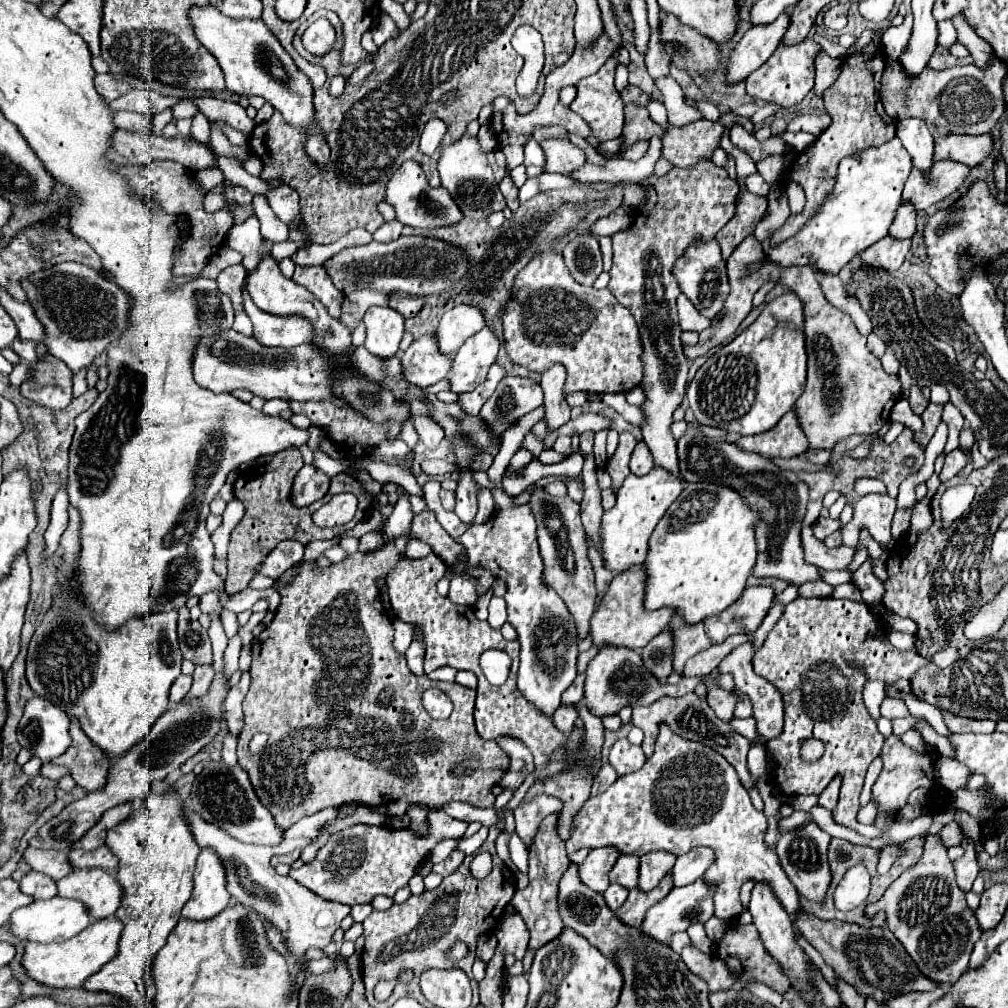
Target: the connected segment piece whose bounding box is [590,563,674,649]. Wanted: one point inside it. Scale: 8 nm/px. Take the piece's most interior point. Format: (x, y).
(620, 619)

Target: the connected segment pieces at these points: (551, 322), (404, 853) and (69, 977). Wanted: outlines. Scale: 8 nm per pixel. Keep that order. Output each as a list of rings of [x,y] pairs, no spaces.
[[[552,251],[536,257],[522,269],[514,283],[514,295],[502,313],[506,349],[512,361],[528,367],[530,371],[542,373],[554,363],[562,363],[568,369],[564,395],[570,391],[584,393],[626,393],[634,387],[644,385],[644,363],[642,363],[642,339],[634,315],[620,305],[608,289],[596,291],[594,287],[578,285],[564,265],[562,255]]]
[[[442,808],[429,809],[426,823],[424,835],[416,835],[412,829],[394,829],[390,825],[356,825],[346,831],[338,831],[312,863],[292,869],[290,877],[322,899],[346,905],[370,903],[376,895],[394,897],[400,887],[408,885],[416,867],[442,839],[460,839],[468,829],[466,821],[452,819]]]
[[[106,917],[90,923],[80,935],[62,943],[26,943],[24,967],[28,975],[50,987],[78,987],[90,975],[98,973],[110,959],[118,955],[118,941],[122,935],[122,921],[118,917]]]

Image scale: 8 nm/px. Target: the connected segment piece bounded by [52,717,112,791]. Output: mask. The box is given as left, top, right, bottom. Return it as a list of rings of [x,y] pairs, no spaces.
[[[76,717],[70,719],[70,737],[72,745],[70,749],[54,759],[54,765],[64,765],[70,771],[74,771],[74,779],[80,787],[86,791],[100,791],[104,789],[108,781],[108,769],[112,765],[110,755],[102,753],[100,747],[96,747],[86,733],[80,727],[80,721]]]

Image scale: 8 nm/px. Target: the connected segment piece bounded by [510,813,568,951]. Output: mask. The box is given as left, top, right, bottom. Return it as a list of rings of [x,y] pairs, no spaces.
[[[552,813],[540,823],[536,843],[528,849],[528,853],[530,853],[530,869],[528,869],[530,885],[524,891],[516,891],[516,895],[510,901],[528,925],[530,934],[528,948],[534,949],[534,951],[540,949],[544,943],[552,941],[554,937],[558,937],[558,933],[564,929],[564,925],[558,917],[558,905],[556,905],[558,901],[556,899],[558,899],[558,877],[562,877],[562,873],[566,871],[568,857],[566,857],[564,839],[558,835],[558,815],[560,813]]]

